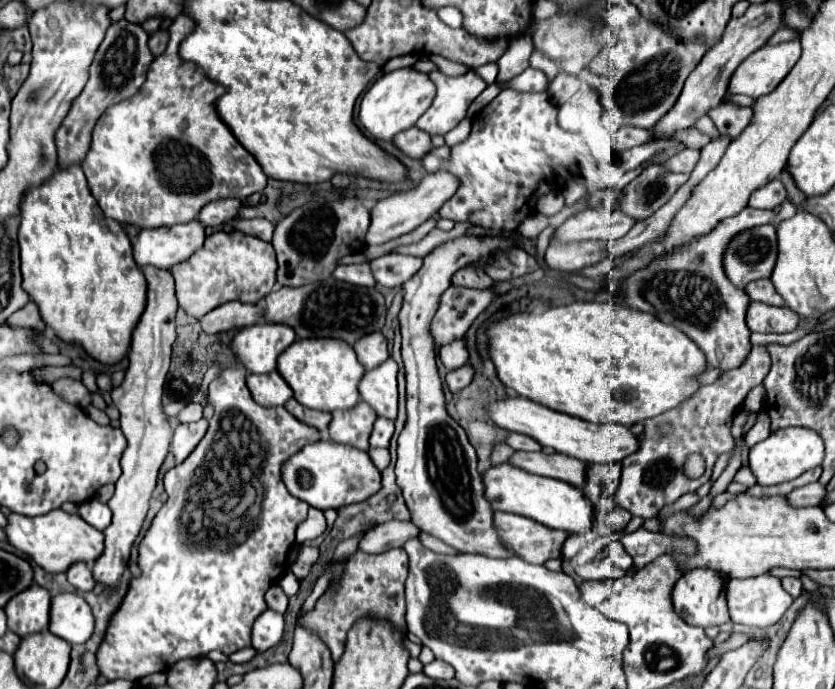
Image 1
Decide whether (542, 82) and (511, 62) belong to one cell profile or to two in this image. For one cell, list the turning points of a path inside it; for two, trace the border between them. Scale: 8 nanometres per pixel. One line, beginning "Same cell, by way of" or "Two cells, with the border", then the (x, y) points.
Two cells, with the border (499, 84), (508, 84), (516, 75), (519, 75), (520, 73), (522, 73), (522, 71), (525, 71), (527, 68), (530, 67)

